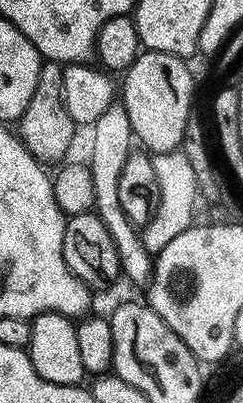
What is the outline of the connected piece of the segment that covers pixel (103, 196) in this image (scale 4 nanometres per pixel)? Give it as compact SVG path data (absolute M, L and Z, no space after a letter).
M111 108L98 118L91 131L93 131L93 139L87 164L93 173L95 212L105 222L105 227L109 229L110 236L113 237L122 274L126 278L128 276L135 283L143 282L142 284L144 284L152 276L153 257L145 249L140 232L125 215L117 189L117 181L120 180L121 171L124 169L125 161L128 160L132 150L131 126L126 114Z

